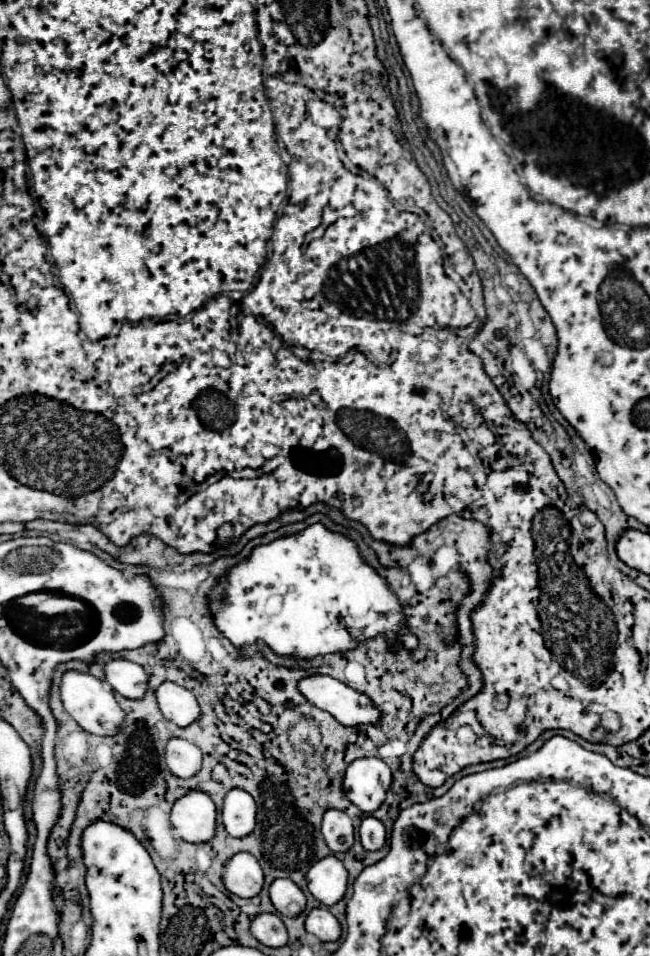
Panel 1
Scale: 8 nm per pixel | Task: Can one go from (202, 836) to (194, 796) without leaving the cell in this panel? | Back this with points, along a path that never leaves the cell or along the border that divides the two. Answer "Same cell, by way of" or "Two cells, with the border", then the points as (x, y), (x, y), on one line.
Same cell, by way of (197, 816)

